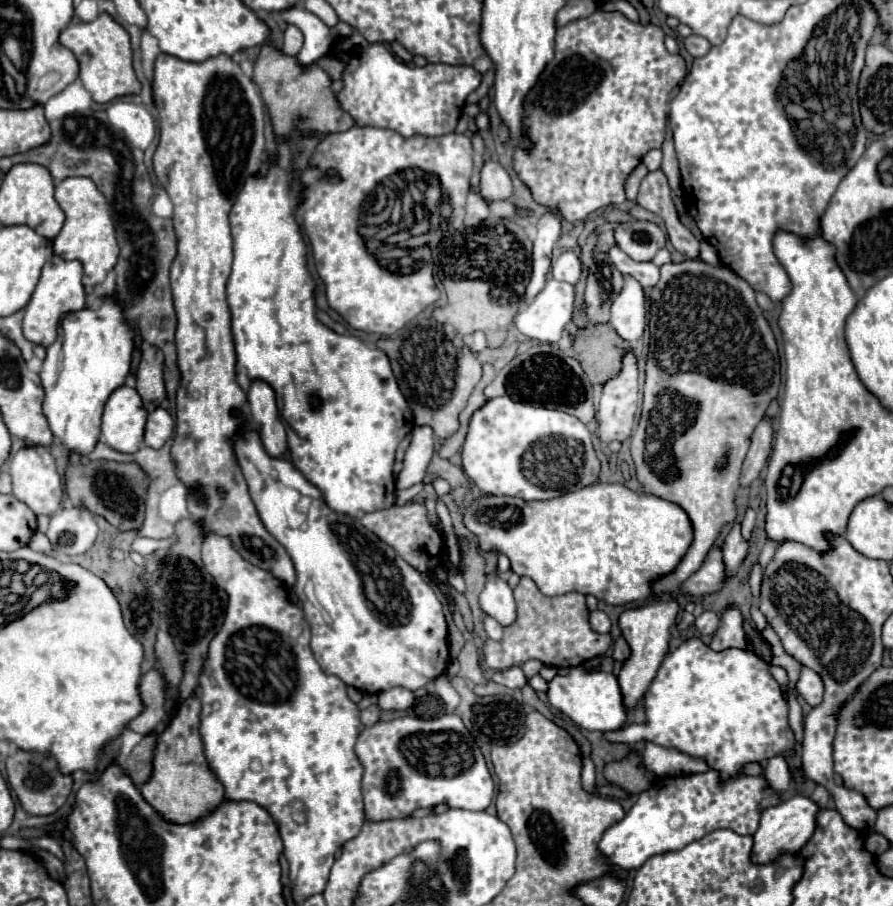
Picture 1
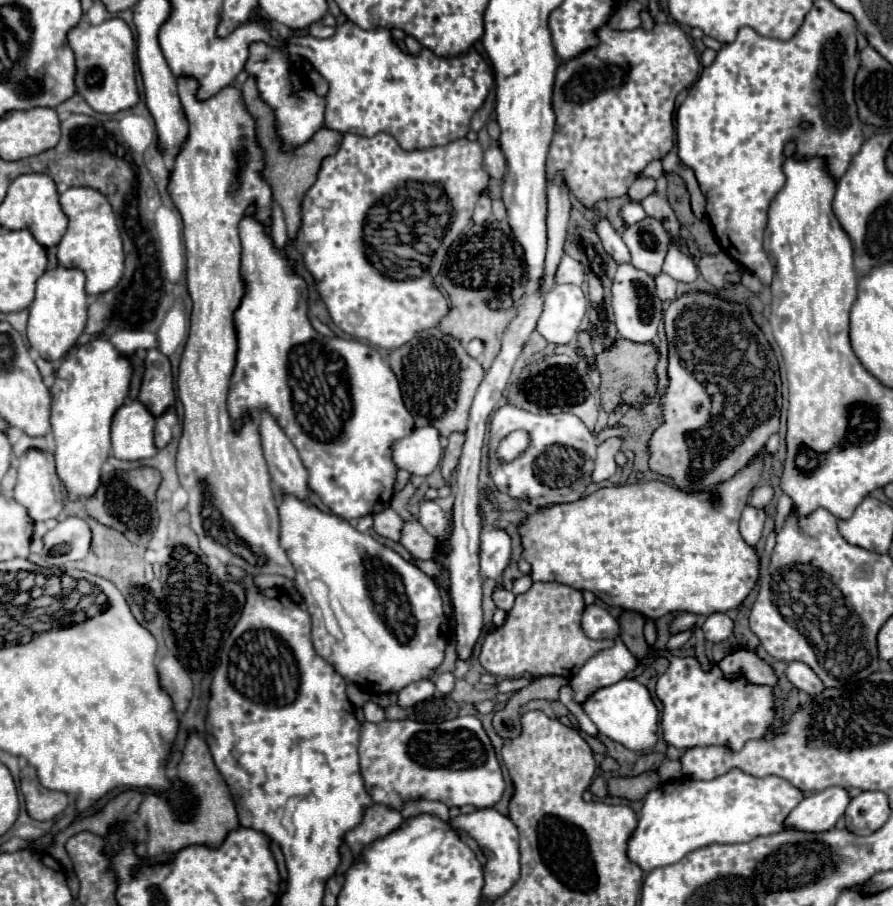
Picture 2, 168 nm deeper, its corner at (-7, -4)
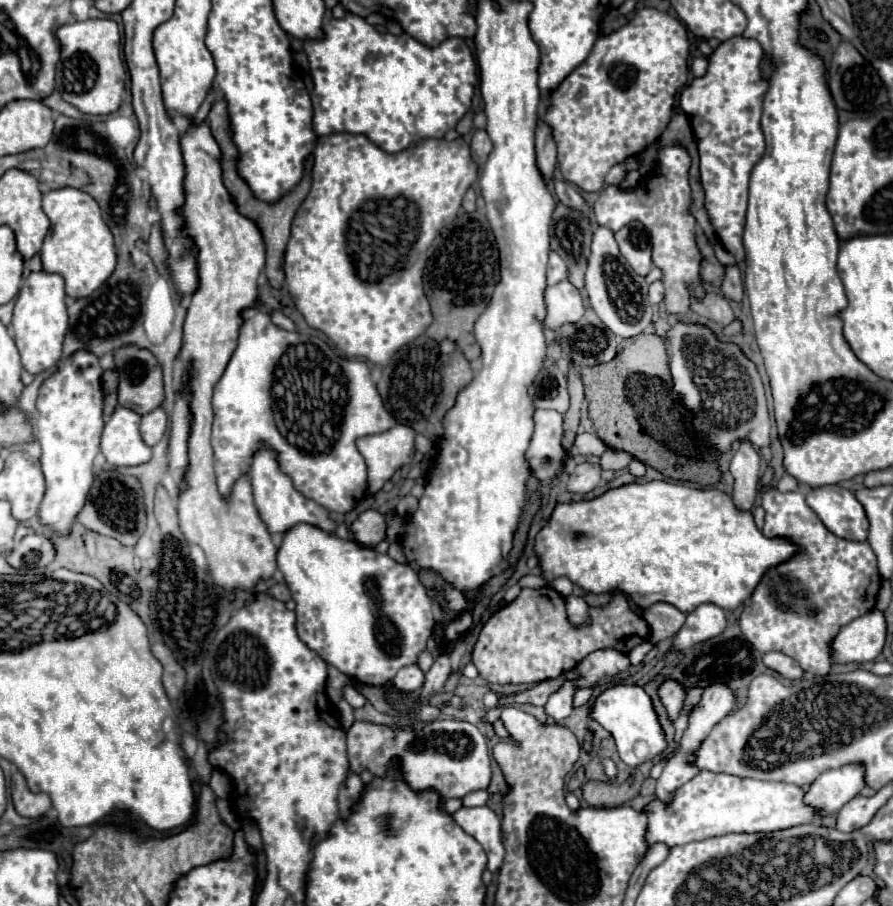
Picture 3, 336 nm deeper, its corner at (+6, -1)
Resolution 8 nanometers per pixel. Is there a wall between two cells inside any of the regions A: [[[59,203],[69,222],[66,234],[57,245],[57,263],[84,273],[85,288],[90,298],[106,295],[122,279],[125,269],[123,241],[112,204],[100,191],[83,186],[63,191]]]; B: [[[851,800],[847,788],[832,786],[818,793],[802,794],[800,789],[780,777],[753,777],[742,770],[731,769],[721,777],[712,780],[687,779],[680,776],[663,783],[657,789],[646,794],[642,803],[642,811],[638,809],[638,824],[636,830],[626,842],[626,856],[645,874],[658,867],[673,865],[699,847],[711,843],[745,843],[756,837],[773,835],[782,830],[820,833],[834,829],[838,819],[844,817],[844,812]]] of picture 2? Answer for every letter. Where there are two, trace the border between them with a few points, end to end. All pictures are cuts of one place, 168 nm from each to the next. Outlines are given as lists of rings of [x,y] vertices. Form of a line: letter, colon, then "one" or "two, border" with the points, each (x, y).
A: one
B: two, border (805, 795), (785, 817), (783, 821), (785, 829)

